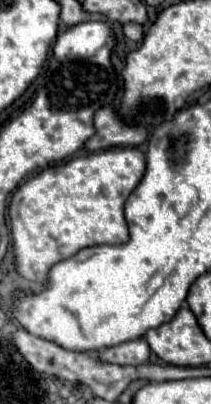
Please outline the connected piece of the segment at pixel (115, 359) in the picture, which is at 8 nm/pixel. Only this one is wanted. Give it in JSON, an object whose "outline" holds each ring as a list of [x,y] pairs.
{"outline":[[[136,339],[100,351],[98,361],[116,363],[116,365],[142,365],[148,361],[148,357],[150,357],[150,347],[146,339]]]}

